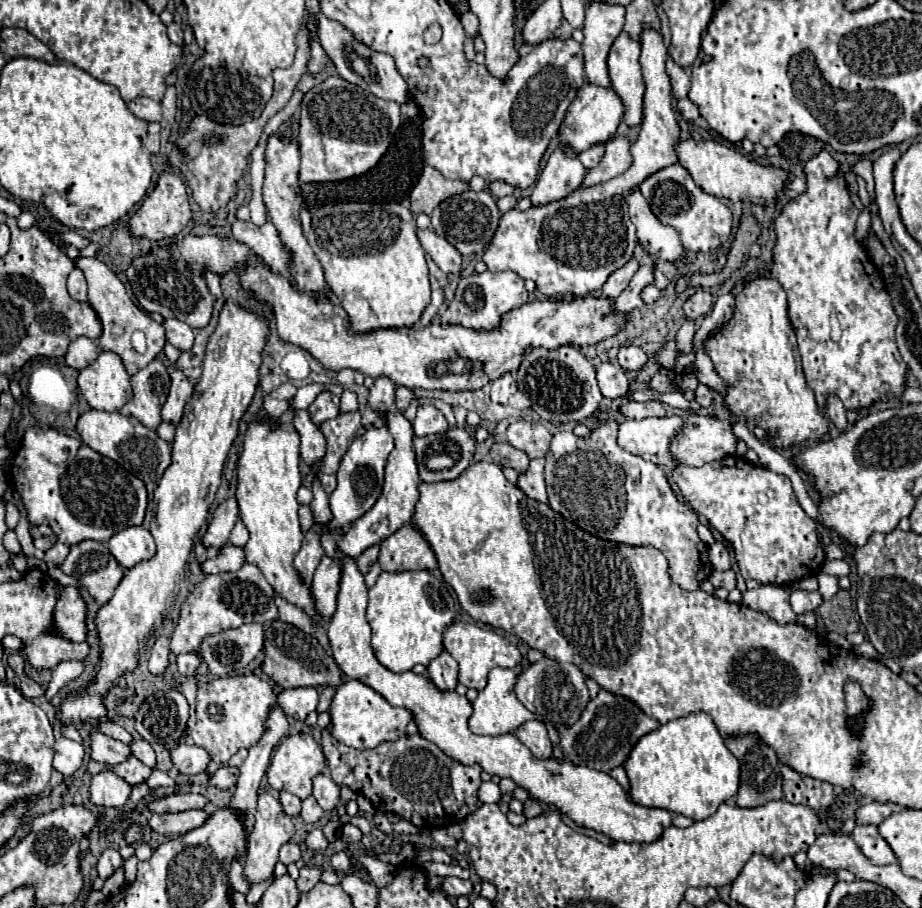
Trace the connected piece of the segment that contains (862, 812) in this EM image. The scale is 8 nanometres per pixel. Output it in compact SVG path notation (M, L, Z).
M870 802L870 804L864 804L856 810L856 826L866 826L866 824L874 824L878 826L884 818L888 818L890 814L894 812L900 812L904 808L900 808L898 804L892 804L892 802L886 802L886 804L878 804L878 802Z

